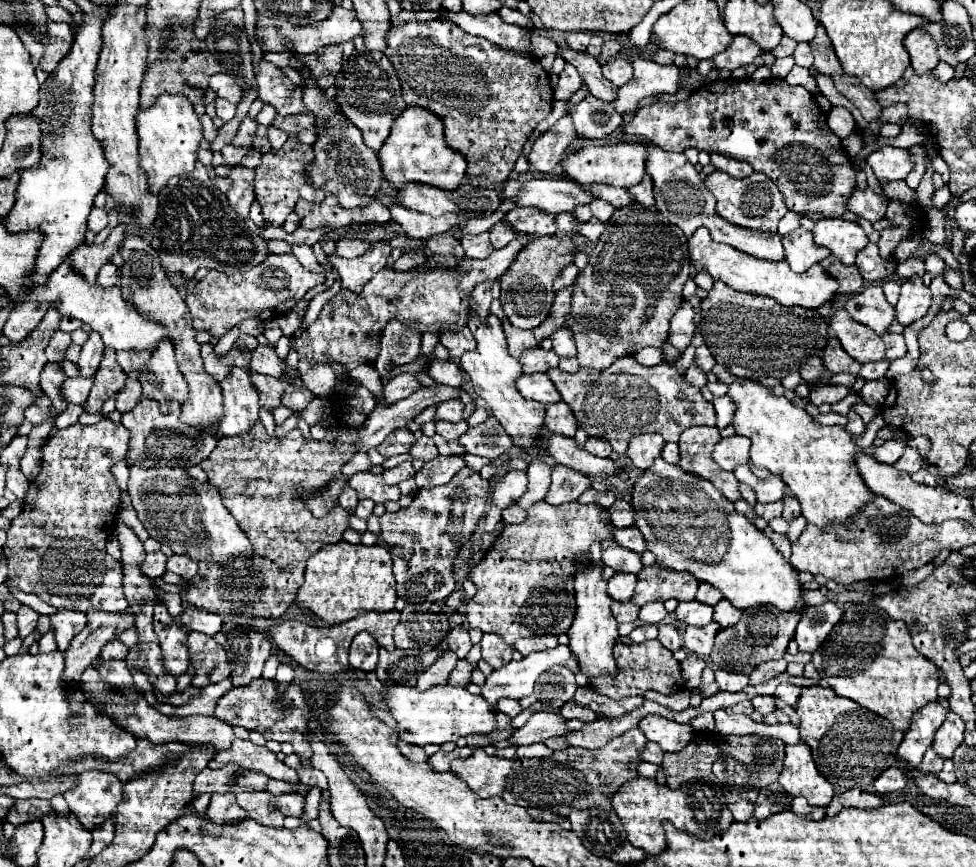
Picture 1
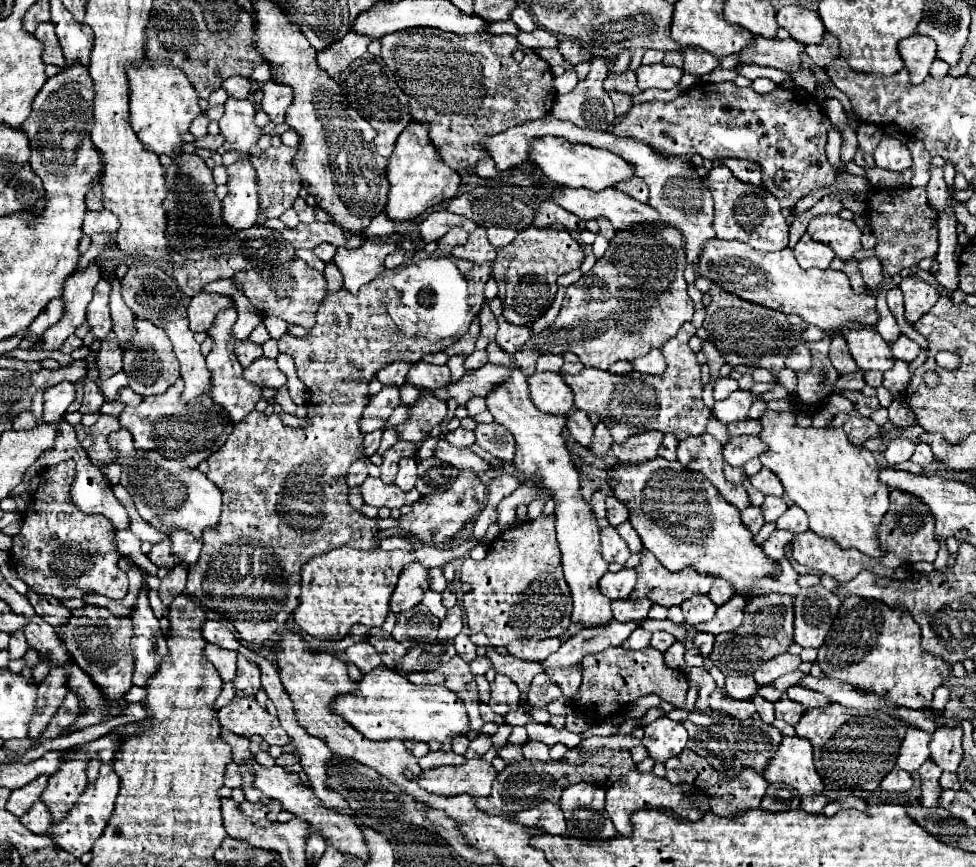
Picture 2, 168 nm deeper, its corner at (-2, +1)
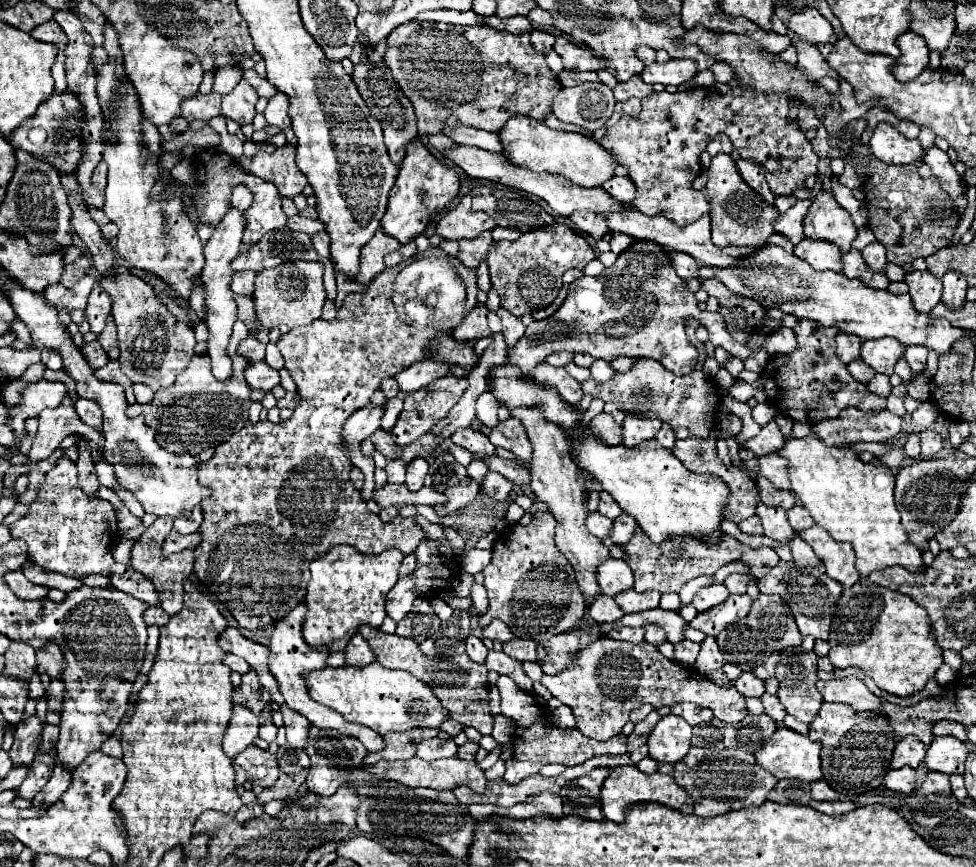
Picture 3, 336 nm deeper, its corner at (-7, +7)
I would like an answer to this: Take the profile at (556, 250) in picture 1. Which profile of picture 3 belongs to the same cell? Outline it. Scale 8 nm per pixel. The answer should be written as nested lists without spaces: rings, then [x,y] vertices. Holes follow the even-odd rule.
[[[551,225],[521,233],[517,241],[495,241],[489,249],[487,265],[491,283],[501,297],[501,307],[505,307],[515,317],[523,317],[525,313],[535,313],[551,305],[559,295],[561,275],[567,269],[577,267],[577,263],[589,263],[593,257],[595,251],[571,227]]]

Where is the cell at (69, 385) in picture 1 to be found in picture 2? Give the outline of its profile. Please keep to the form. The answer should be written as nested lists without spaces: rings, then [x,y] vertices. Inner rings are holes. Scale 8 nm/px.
[[[62,381],[50,389],[44,391],[44,411],[42,419],[46,423],[58,423],[62,415],[66,413],[68,405],[74,401],[74,385],[68,381]]]

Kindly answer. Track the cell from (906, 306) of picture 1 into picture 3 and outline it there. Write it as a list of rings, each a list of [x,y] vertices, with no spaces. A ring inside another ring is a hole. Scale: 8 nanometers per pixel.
[[[911,271],[905,277],[909,295],[919,313],[929,313],[941,301],[941,279],[929,271]]]

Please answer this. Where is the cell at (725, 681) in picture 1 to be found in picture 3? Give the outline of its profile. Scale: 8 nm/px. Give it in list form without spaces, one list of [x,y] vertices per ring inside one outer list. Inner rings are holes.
[[[741,673],[735,679],[735,689],[743,697],[761,697],[765,693],[765,681],[757,679],[753,673]]]

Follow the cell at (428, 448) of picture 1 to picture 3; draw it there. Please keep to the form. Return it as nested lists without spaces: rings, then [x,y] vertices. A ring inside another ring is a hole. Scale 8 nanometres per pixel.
[[[493,455],[493,457],[487,457],[487,459],[483,459],[485,463],[487,463],[487,467],[489,467],[489,471],[495,471],[495,473],[501,473],[503,477],[507,477],[509,481],[513,481],[515,485],[529,485],[529,471],[523,467],[523,465],[519,465],[517,461],[507,461],[507,459],[501,459],[501,457],[497,457],[497,455]]]

